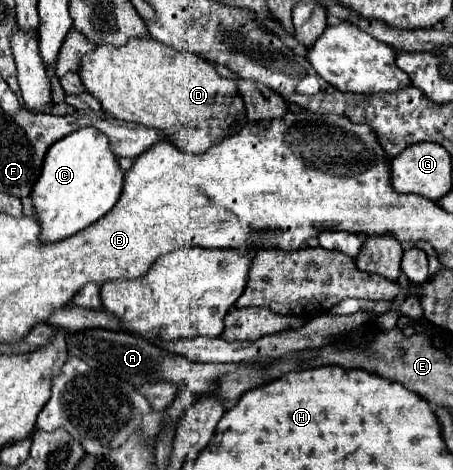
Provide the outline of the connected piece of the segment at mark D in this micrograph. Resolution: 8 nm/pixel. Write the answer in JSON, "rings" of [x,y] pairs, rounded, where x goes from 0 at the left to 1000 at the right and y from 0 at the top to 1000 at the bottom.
{"rings":[[[291,81],[265,102],[243,94],[212,98],[181,123],[172,157],[234,243],[353,277],[375,306],[415,328],[455,323],[481,298],[521,285],[547,264],[543,238],[534,238],[539,213],[517,170],[490,166],[437,115],[366,102],[331,81]]]}

